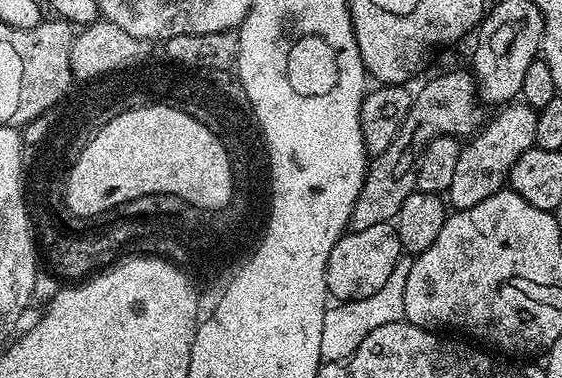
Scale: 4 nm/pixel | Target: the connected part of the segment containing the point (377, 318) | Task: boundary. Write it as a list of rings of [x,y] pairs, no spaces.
[[[403,252],[393,268],[385,286],[364,299],[340,301],[328,305],[325,320],[321,324],[321,359],[323,362],[343,362],[357,352],[361,340],[373,332],[373,328],[381,328],[381,324],[393,324],[403,318],[405,308],[405,280],[409,276],[409,268],[415,263],[412,255]]]

